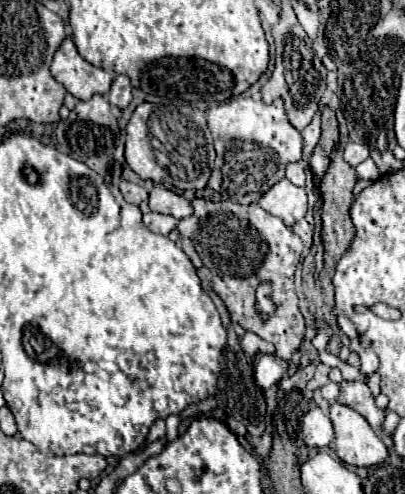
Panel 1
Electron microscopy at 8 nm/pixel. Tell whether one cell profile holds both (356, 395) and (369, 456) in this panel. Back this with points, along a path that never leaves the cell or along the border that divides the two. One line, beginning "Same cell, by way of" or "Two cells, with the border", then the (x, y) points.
Two cells, with the border (338, 401), (345, 406), (349, 406), (355, 412), (359, 412), (369, 422), (371, 428), (380, 434)

